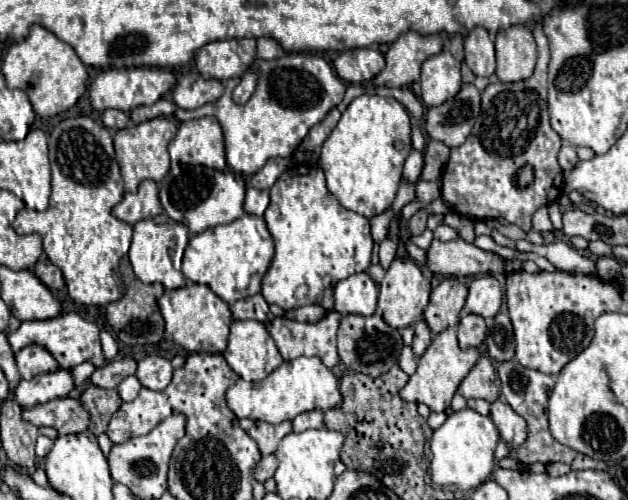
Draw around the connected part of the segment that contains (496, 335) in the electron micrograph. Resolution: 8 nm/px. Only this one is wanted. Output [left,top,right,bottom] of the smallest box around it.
[486,311,514,361]

